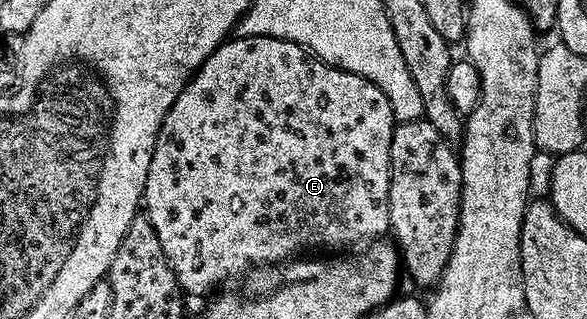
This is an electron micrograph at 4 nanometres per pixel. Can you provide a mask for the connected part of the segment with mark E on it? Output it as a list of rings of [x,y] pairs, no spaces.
[[[233,36],[222,42],[179,92],[175,104],[171,104],[157,133],[151,164],[147,168],[143,214],[151,220],[182,291],[186,295],[212,295],[220,282],[229,282],[247,273],[252,266],[273,266],[308,250],[341,250],[344,246],[360,247],[384,239],[390,233],[389,165],[394,125],[393,109],[387,96],[379,92],[371,80],[340,70],[338,66],[328,66],[314,58],[304,46],[267,36]]]

